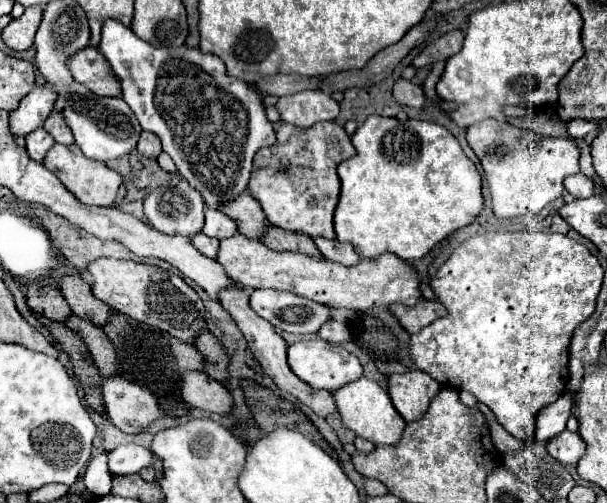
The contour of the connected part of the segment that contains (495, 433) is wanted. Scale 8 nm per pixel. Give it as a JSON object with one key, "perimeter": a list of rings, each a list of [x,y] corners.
{"perimeter":[[[479,402],[477,407],[483,412],[491,432],[492,441],[501,453],[506,454],[507,452],[517,452],[523,448],[524,443],[511,436],[496,421],[494,414],[487,406]]]}

